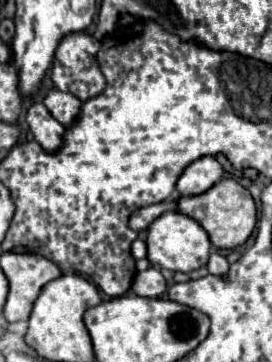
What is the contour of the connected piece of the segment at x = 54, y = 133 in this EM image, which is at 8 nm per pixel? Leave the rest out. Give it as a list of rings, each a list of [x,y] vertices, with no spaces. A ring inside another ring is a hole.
[[[35,103],[29,107],[27,123],[35,135],[35,141],[43,147],[45,153],[55,153],[55,149],[63,145],[63,133],[67,129],[59,121],[55,121],[55,117],[51,117],[43,103]]]

